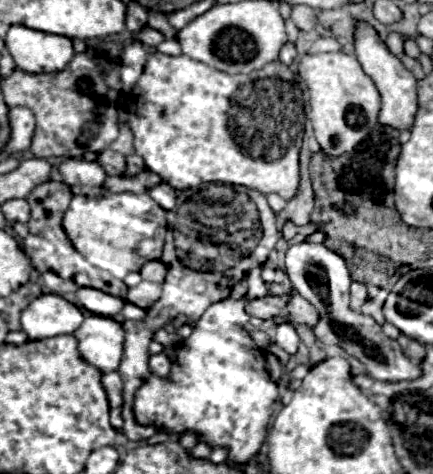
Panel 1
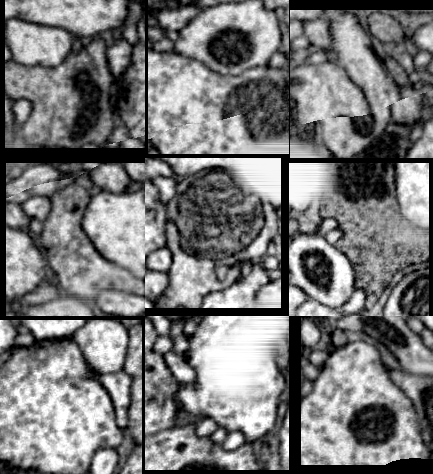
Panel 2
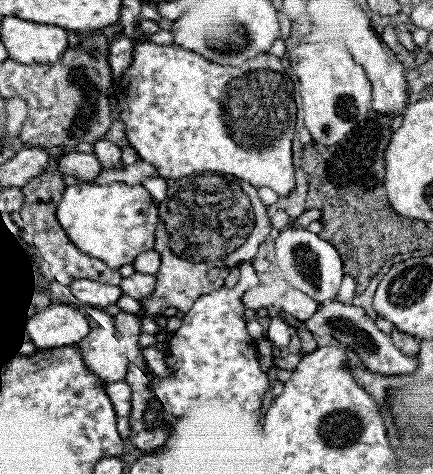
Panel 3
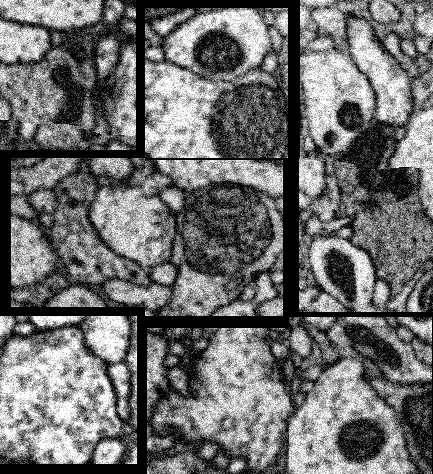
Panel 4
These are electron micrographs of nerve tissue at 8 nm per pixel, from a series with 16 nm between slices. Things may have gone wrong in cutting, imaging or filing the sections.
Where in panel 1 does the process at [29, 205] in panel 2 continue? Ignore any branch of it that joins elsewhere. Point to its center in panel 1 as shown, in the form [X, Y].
[18, 210]

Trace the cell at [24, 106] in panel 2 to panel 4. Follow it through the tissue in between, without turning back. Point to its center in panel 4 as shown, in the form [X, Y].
[0, 110]

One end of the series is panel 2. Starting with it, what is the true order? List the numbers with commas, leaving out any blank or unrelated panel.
2, 3, 4, 1

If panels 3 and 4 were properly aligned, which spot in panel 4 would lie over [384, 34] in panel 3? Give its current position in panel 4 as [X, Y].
[387, 42]

